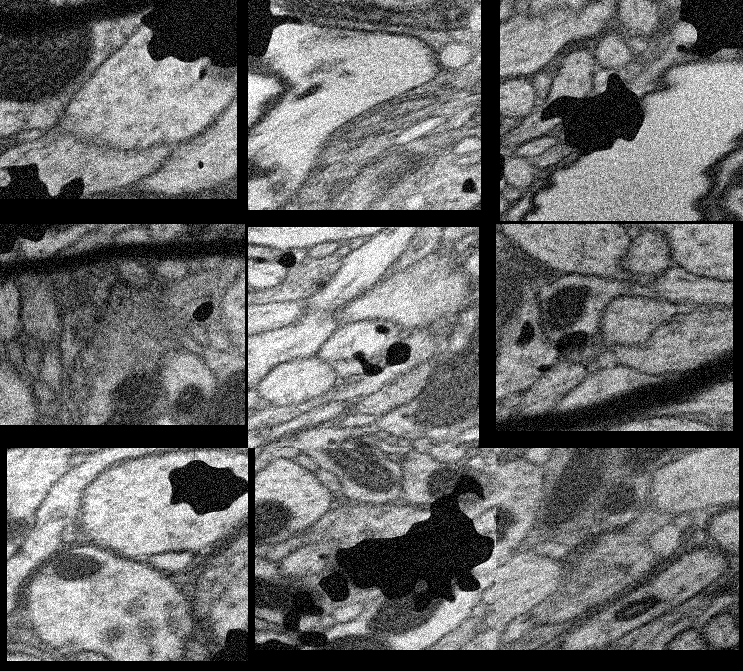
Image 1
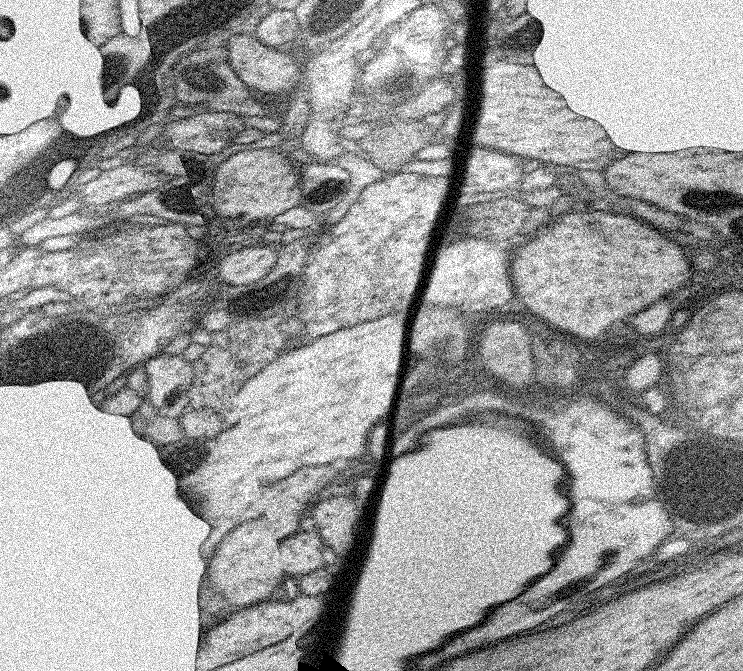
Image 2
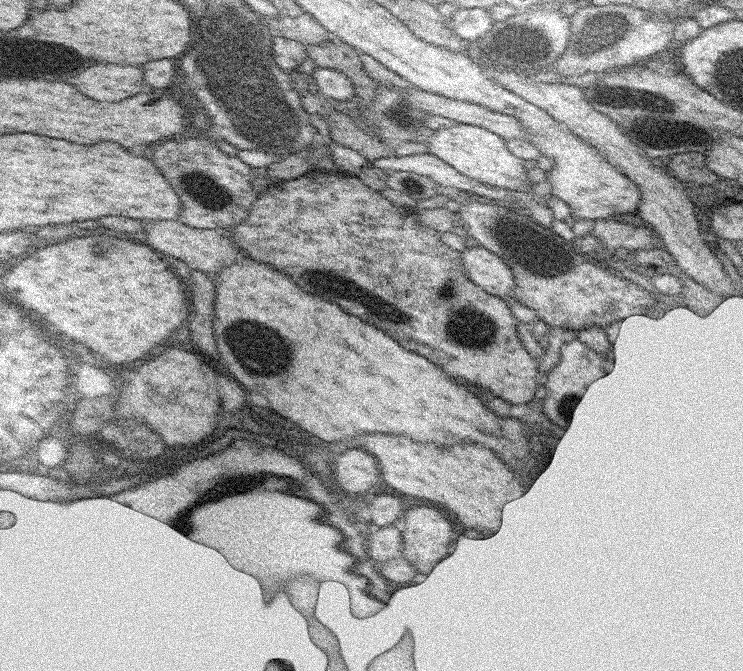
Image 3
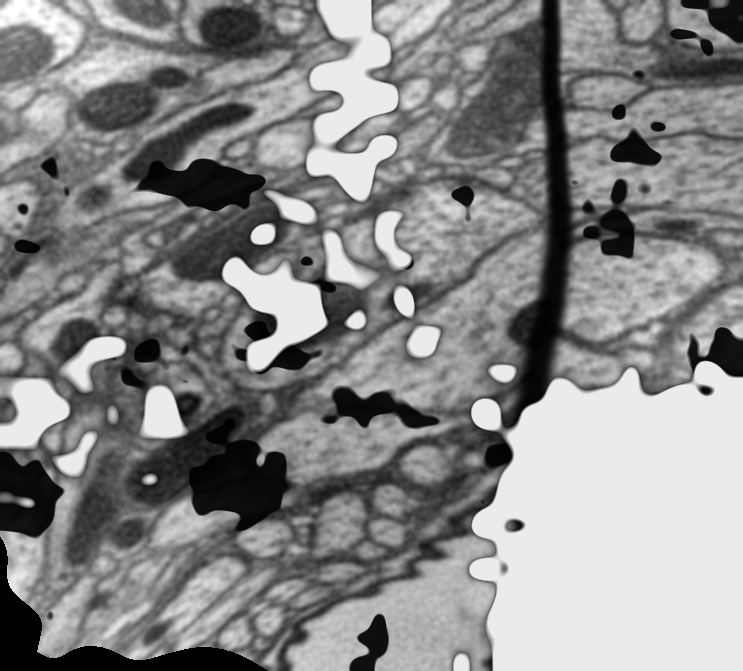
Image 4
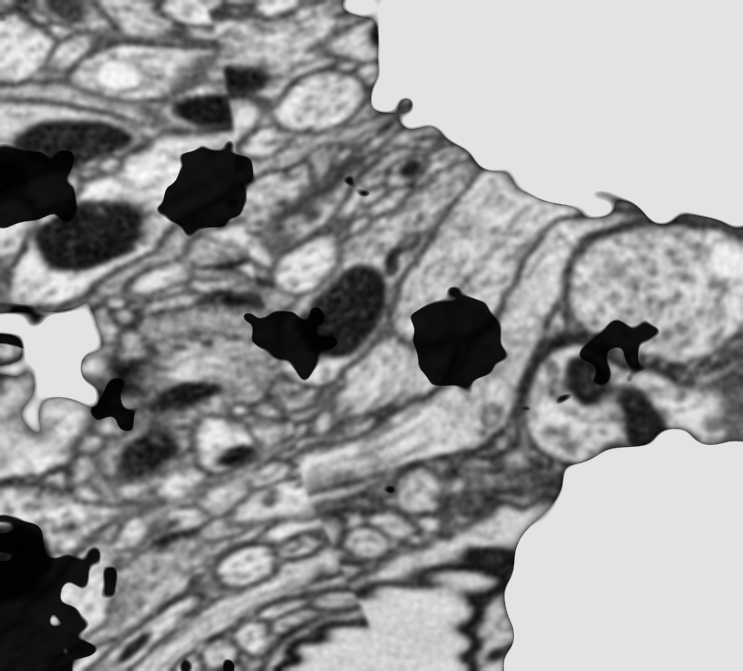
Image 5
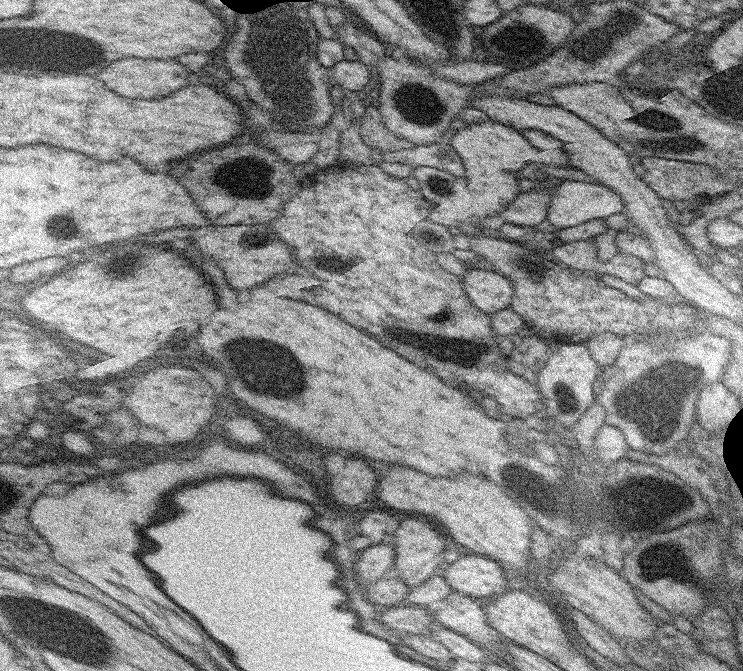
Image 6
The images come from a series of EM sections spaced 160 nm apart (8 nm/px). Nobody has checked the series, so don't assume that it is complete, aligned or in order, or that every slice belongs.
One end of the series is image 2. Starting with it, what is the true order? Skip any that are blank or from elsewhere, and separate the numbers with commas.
2, 6, 3, 4, 1, 5

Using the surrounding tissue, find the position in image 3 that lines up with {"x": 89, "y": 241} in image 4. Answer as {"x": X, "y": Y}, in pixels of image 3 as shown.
{"x": 646, "y": 243}

